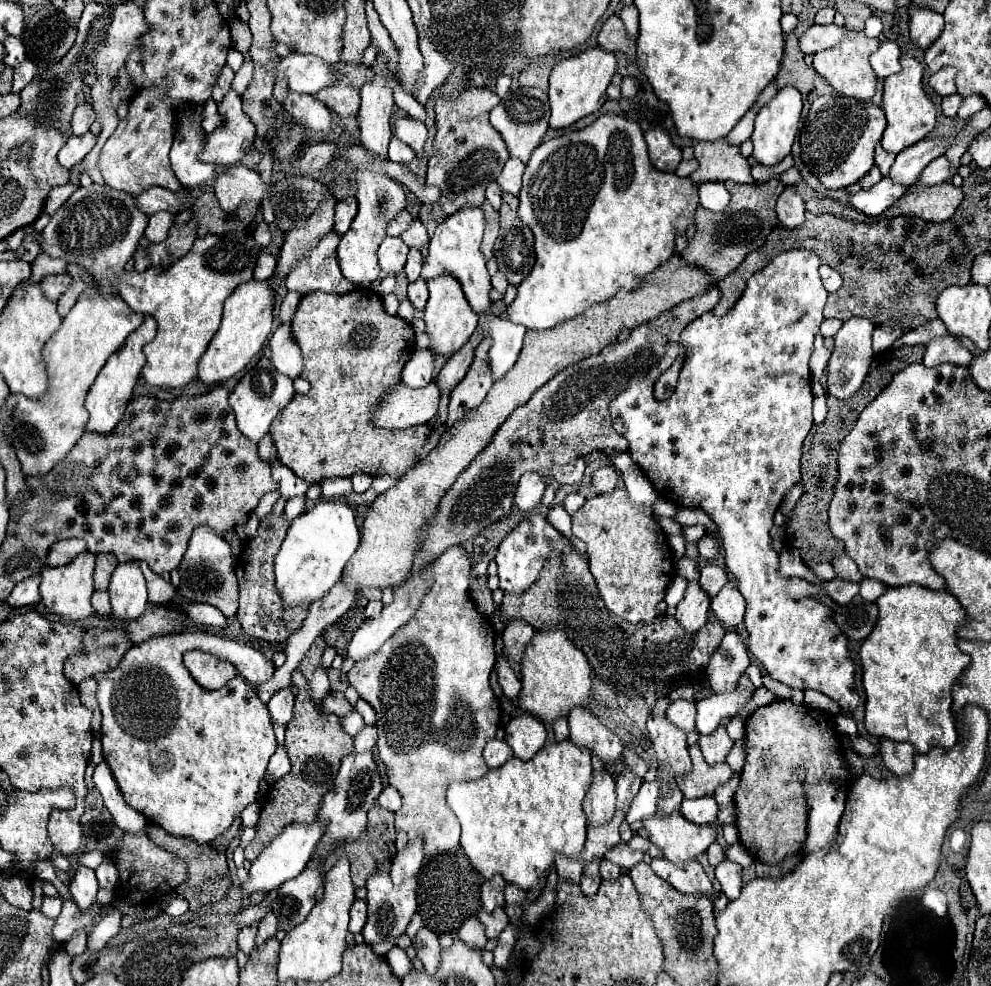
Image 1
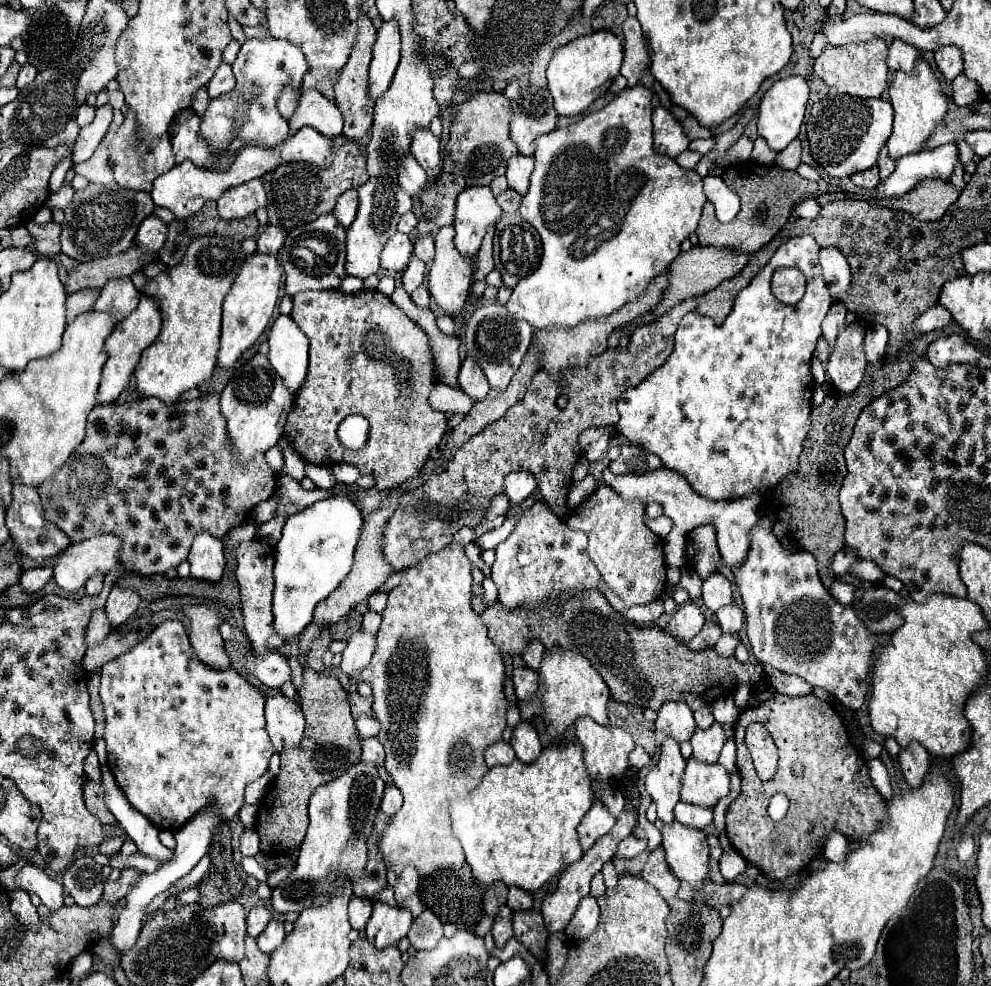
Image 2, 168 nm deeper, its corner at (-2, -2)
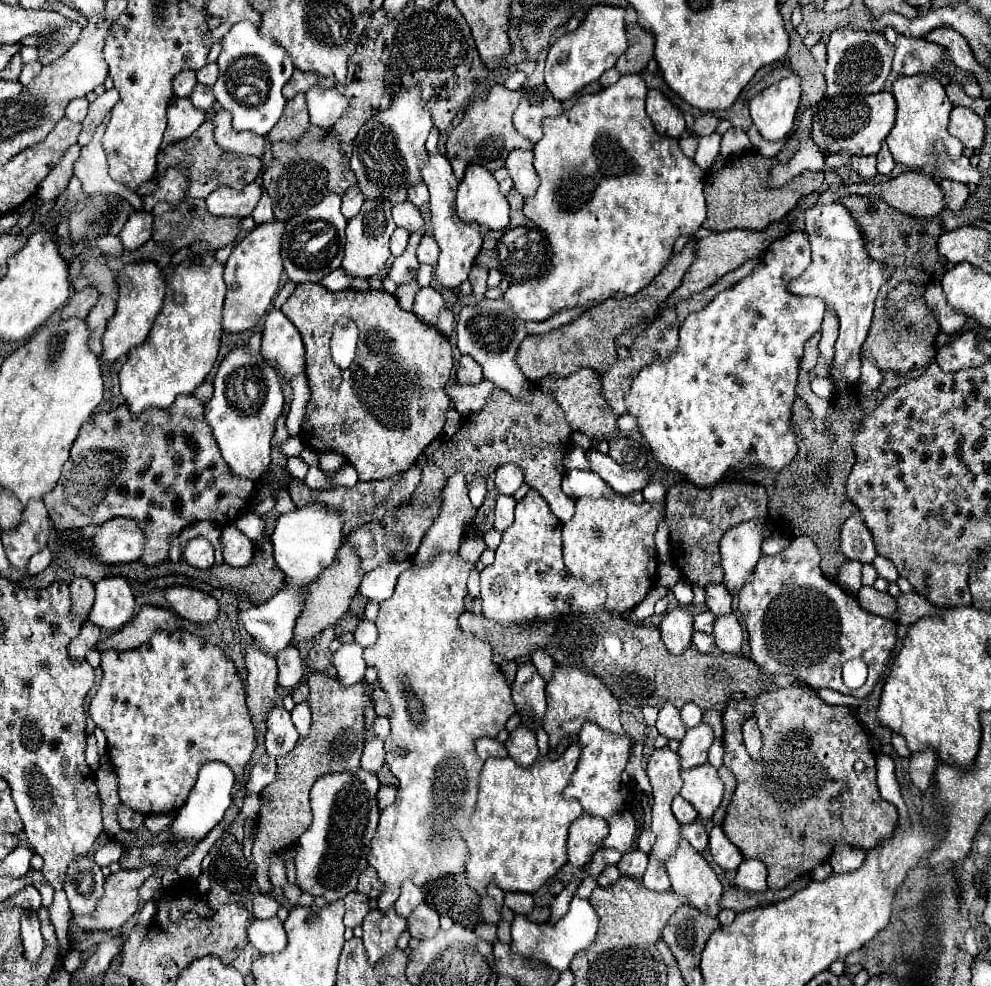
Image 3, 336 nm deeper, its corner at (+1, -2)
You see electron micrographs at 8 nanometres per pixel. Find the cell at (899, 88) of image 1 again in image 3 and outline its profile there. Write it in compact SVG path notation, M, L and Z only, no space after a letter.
M911 75L897 77L893 83L893 95L897 101L897 121L887 135L887 145L893 153L893 159L909 169L931 169L937 165L937 155L933 153L935 143L943 143L949 159L957 159L963 151L963 145L957 137L949 133L949 113L953 103L949 101L943 85L931 75Z

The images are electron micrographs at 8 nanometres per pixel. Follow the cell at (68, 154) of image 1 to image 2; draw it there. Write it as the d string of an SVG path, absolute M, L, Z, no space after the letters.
M104 105L100 109L96 109L96 119L88 127L80 129L80 135L78 135L76 143L74 143L72 165L82 163L82 161L86 161L86 159L92 157L92 153L96 151L96 147L104 139L110 123L112 123L112 107Z

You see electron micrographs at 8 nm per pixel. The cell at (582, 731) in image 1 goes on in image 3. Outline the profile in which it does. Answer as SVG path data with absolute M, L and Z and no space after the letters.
M585 723L583 729L579 731L579 743L581 743L579 765L563 795L577 799L583 807L583 813L609 821L615 813L623 811L634 786L626 772L631 739L613 735L609 731L601 731L601 727L593 723Z

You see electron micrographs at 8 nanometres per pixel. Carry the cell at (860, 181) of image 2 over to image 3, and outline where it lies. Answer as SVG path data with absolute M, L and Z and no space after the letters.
M855 155L855 157L851 159L851 167L853 167L861 177L873 177L873 175L877 175L875 157L873 157L873 155Z

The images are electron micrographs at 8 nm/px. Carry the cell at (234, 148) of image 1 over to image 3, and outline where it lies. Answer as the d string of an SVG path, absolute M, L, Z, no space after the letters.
M197 83L197 87L193 89L193 95L191 95L191 101L193 101L195 107L205 109L205 111L211 111L211 105L215 101L215 95L213 95L211 87L205 87L205 85Z

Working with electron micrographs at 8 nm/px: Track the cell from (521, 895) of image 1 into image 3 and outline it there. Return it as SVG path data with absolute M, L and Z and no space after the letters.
M505 893L505 905L513 909L513 913L527 915L533 909L533 897L529 893Z

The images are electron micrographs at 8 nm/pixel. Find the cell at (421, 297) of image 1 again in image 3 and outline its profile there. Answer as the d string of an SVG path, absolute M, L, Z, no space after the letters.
M423 287L417 291L413 313L417 315L419 321L435 327L439 321L439 313L443 309L445 309L445 301L439 291L435 291L433 287Z

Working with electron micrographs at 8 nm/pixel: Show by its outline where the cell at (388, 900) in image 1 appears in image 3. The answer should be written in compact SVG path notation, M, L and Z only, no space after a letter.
M371 909L363 921L363 943L369 961L379 961L397 947L397 939L407 927L407 921L395 909Z

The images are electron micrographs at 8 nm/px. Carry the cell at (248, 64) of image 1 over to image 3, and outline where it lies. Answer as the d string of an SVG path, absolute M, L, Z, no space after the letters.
M239 21L223 37L217 65L219 79L211 89L221 107L233 113L233 129L267 135L283 113L281 87L291 79L295 69L287 51L271 37L263 37L253 23Z

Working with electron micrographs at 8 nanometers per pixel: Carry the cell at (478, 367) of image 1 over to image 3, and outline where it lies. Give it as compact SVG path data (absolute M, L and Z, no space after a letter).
M463 355L457 367L457 383L481 383L481 381L483 381L481 365L473 361L469 355Z

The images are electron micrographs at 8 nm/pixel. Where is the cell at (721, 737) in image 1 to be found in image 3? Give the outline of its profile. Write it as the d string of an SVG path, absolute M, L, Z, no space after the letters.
M699 723L697 727L687 729L687 733L677 749L681 769L691 769L691 767L707 763L707 751L709 751L711 743L713 743L713 731L709 725Z

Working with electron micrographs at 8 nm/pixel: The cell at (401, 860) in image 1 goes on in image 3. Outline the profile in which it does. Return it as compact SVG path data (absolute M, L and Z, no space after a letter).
M405 881L403 885L401 885L401 895L399 895L399 899L395 901L395 911L397 911L397 915L401 915L401 917L409 917L411 913L413 913L413 909L417 907L417 905L421 905L423 903L423 891L417 887L417 885L413 885L411 881Z

